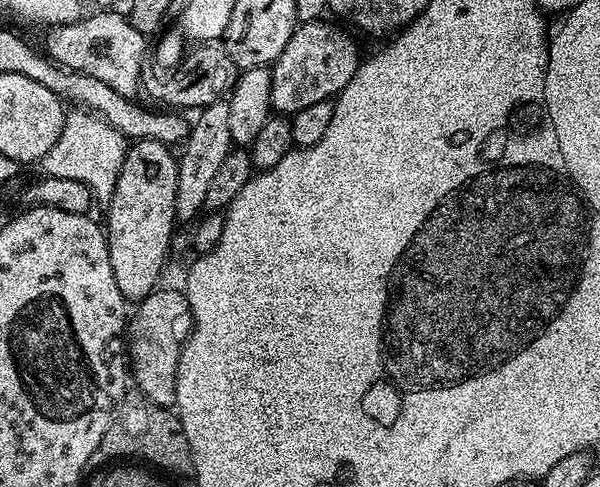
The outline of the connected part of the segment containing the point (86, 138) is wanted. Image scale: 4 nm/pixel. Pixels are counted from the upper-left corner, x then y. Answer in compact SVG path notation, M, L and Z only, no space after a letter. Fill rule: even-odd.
M73 111L66 115L64 130L59 134L55 146L51 146L48 154L39 161L39 168L42 168L45 176L72 178L75 182L83 182L83 186L89 188L89 193L98 205L108 205L115 190L115 182L119 178L119 170L123 170L127 138L96 112Z

